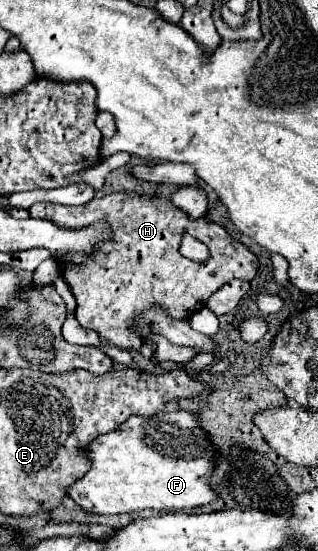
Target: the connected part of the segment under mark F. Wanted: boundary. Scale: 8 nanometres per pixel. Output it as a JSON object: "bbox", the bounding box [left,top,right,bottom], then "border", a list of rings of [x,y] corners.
{"bbox":[66,411,216,515],"border":[[[160,411],[152,417],[132,415],[116,431],[96,437],[96,441],[86,445],[82,453],[92,465],[82,479],[78,479],[68,487],[66,495],[80,509],[88,513],[114,515],[114,513],[132,513],[136,509],[176,511],[176,509],[192,509],[198,505],[208,505],[216,497],[216,493],[210,487],[214,447],[208,441],[206,431],[200,429],[196,417],[186,411],[170,411],[170,413]]]}

